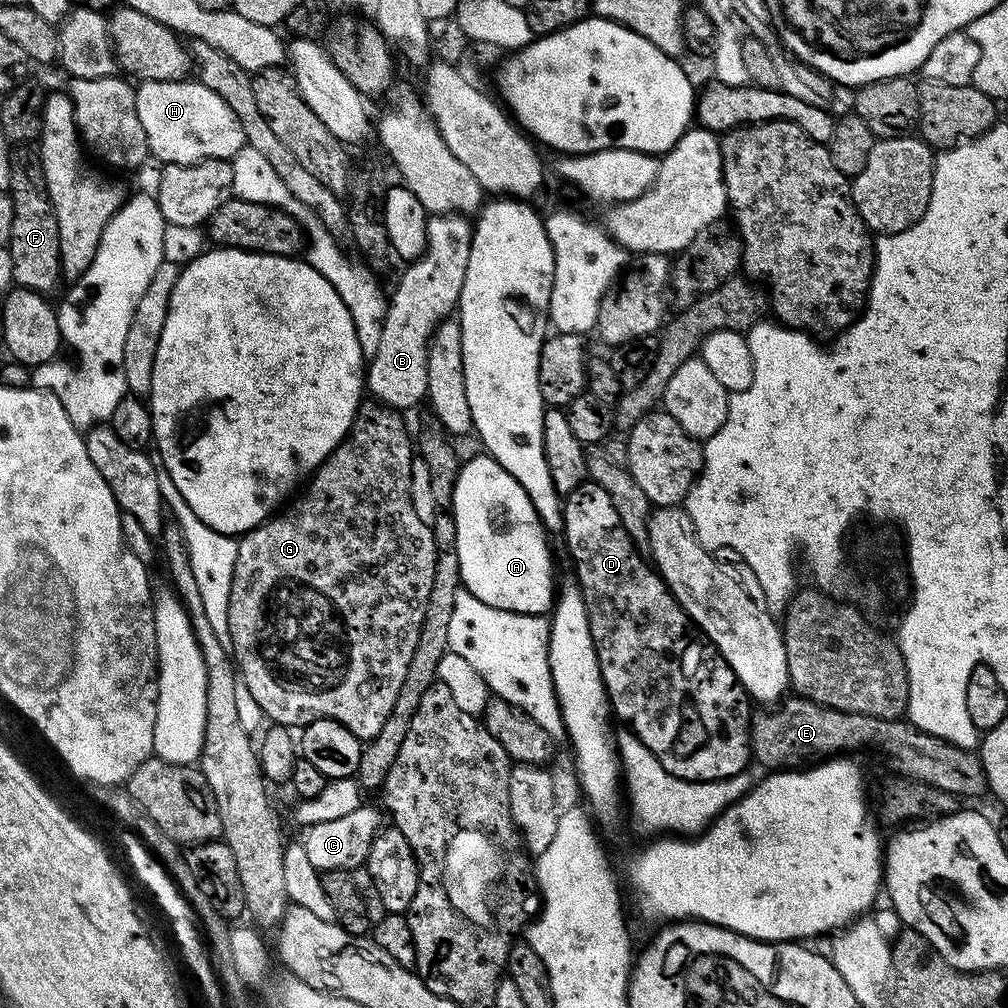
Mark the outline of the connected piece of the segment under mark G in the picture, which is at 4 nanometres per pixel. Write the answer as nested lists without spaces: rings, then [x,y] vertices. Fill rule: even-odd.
[[[364,406],[357,411],[356,419],[352,421],[352,428],[345,440],[316,469],[307,481],[308,493],[305,496],[297,495],[296,505],[285,516],[269,518],[239,537],[229,598],[229,632],[232,639],[230,652],[234,657],[239,679],[246,682],[250,694],[254,694],[254,702],[258,702],[265,717],[273,725],[289,730],[300,730],[305,724],[313,724],[319,720],[333,720],[346,726],[346,730],[350,730],[350,734],[354,734],[362,742],[376,738],[390,718],[395,702],[402,693],[407,668],[414,658],[419,634],[422,633],[423,619],[426,618],[427,602],[430,601],[430,590],[434,583],[436,554],[431,527],[422,522],[422,518],[418,518],[414,502],[410,498],[414,440],[408,437],[404,420],[400,417],[403,415],[399,411],[383,406],[372,407],[376,408]]]

